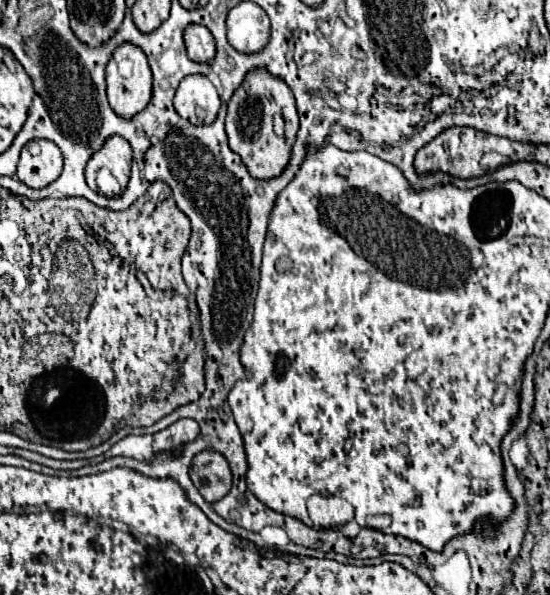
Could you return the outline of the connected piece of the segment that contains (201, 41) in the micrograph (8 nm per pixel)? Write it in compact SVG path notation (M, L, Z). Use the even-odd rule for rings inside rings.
M199 24L187 26L185 44L187 44L187 54L193 62L211 62L213 54L217 52L213 34L209 34L209 30Z

